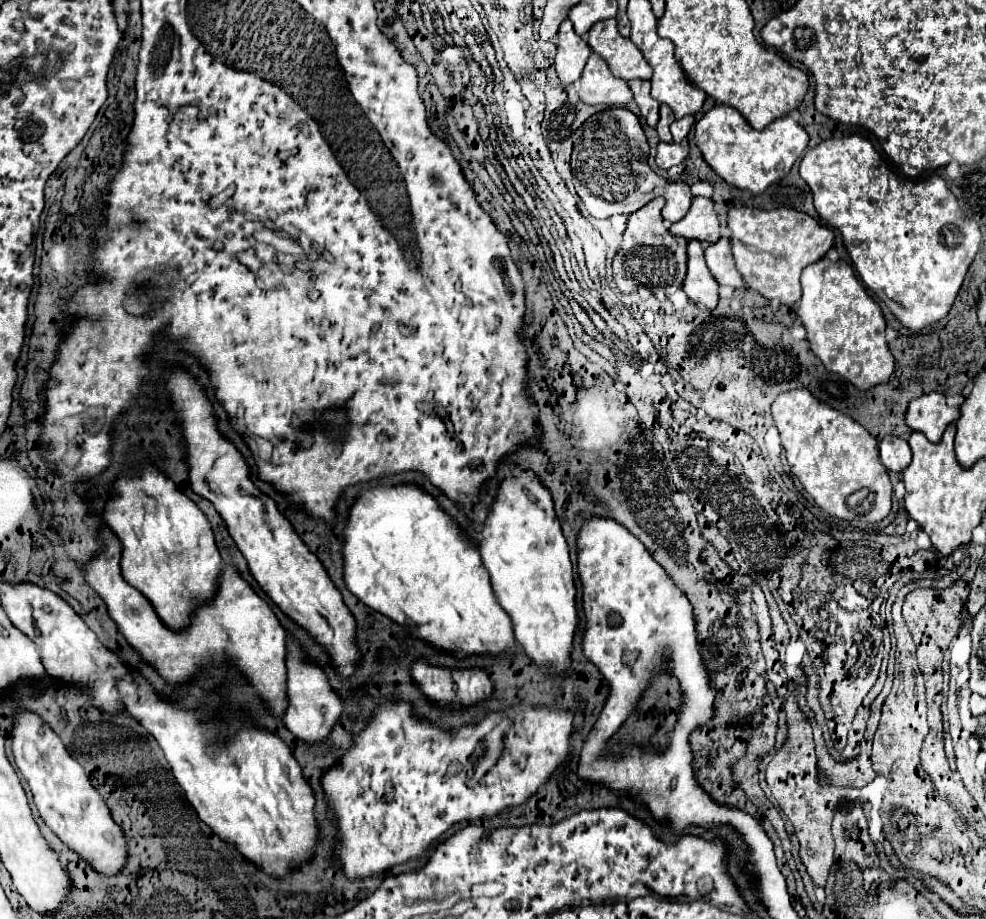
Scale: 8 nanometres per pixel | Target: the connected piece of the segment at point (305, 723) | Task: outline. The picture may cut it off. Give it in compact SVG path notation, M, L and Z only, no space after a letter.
M287 636L287 694L289 694L289 708L283 714L283 722L293 736L307 744L317 744L325 740L333 726L339 722L343 706L339 696L331 690L325 672L319 666L313 666L303 660L301 646Z

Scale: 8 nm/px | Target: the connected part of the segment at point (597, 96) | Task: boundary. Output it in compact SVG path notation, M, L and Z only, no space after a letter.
M591 54L579 82L579 98L599 110L633 108L633 94L625 80L615 78L599 54Z

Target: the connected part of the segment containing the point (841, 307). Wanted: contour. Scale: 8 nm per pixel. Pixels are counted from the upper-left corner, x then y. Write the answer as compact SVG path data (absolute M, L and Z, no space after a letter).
M821 258L807 266L801 276L803 296L799 300L799 318L807 330L807 340L823 366L847 378L857 390L869 390L889 382L895 360L887 348L886 320L881 308L859 284L847 262Z

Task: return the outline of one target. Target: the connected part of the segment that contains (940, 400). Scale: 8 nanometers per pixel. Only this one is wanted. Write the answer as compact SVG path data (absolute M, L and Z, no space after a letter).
M929 392L911 400L905 412L907 426L927 434L931 442L939 442L945 428L951 422L957 422L957 418L959 418L959 408L947 406L945 396L939 392Z

